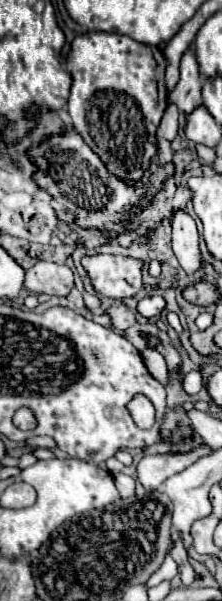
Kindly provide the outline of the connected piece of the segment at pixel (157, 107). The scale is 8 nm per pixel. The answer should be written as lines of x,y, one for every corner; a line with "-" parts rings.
84,33
78,35
66,59
66,67
72,75
72,91
68,99
68,113
74,129
82,135
88,147
102,159
108,173
122,179
130,187
148,187
146,171
158,159
156,129
168,105
164,71
166,59
158,47
146,47
120,33

